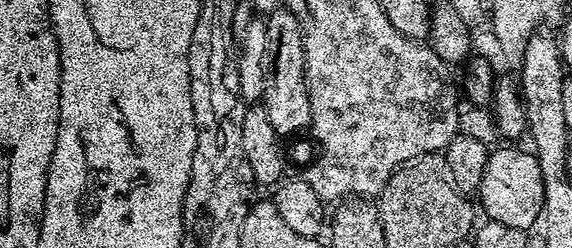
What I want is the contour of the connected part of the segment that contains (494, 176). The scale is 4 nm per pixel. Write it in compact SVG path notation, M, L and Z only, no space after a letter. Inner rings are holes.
M503 145L507 147L499 147L490 152L487 156L487 164L485 165L485 177L481 177L481 185L477 192L477 203L481 208L483 206L484 216L493 221L501 221L501 225L513 225L513 229L521 229L525 232L532 230L531 226L536 222L540 222L543 214L543 198L545 197L545 185L543 184L543 174L541 173L541 165L537 161L537 157L530 151L522 151L521 148L515 147L519 145Z

